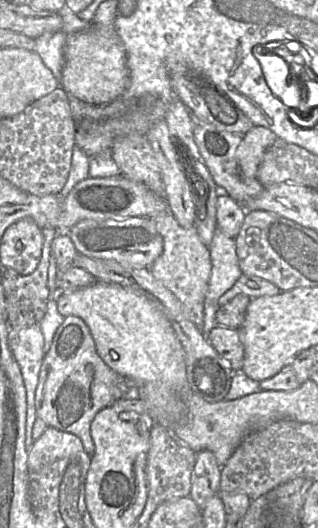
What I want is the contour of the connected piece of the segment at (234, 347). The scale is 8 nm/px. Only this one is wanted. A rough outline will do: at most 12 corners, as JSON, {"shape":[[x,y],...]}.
{"shape":[[216,325],[207,339],[232,369],[241,370],[244,347],[238,328]]}

